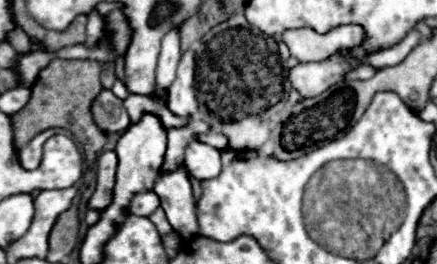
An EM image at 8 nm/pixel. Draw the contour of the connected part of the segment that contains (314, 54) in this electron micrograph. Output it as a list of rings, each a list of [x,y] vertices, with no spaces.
[[[338,25],[322,35],[308,27],[288,29],[282,33],[282,41],[300,63],[326,61],[336,53],[342,55],[360,47],[364,43],[364,29],[360,29],[360,25]]]

